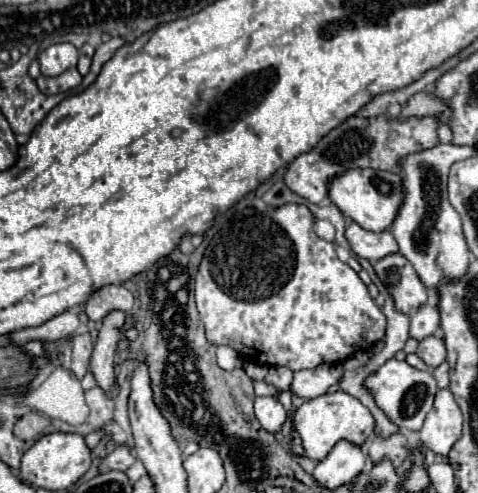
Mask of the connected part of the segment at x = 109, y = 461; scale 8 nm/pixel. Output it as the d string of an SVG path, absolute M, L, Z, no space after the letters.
M118 447L114 449L102 463L100 463L100 473L106 471L126 471L128 467L132 467L136 463L136 455L132 453L132 447Z

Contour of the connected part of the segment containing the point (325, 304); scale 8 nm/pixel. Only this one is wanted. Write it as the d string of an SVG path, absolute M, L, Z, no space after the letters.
M282 205L278 209L264 211L264 213L260 213L256 209L244 209L244 211L236 213L228 223L224 223L222 229L214 235L214 239L210 241L210 245L204 253L204 259L198 267L198 273L196 273L196 305L200 311L202 323L206 327L206 337L214 345L228 345L228 347L236 349L250 363L260 363L260 365L268 365L268 367L282 365L292 371L300 371L300 369L314 369L320 363L340 363L340 361L352 357L356 351L370 349L378 341L384 339L386 317L384 317L382 309L374 303L374 299L368 293L368 287L362 283L358 273L354 269L350 269L350 265L346 265L338 259L336 245L316 237L314 229L312 229L312 221L314 221L314 215L304 205Z

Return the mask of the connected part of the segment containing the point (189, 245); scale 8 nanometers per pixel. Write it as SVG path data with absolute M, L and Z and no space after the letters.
M186 235L182 239L182 243L180 243L180 251L182 253L192 253L200 243L202 243L202 237L200 235Z

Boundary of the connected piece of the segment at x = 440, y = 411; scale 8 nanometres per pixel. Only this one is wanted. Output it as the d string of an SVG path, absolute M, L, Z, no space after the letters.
M440 389L434 399L432 411L426 415L424 427L420 429L420 439L424 447L438 455L448 455L450 447L462 435L462 411L454 401L450 389Z

